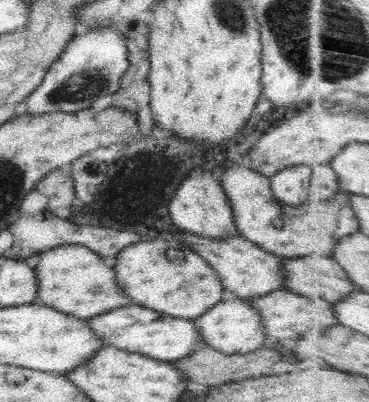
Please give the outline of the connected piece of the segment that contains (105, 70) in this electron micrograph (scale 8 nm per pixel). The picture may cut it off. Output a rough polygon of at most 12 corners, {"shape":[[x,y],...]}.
{"shape":[[125,29],[78,31],[26,113],[74,113],[130,67]]}

